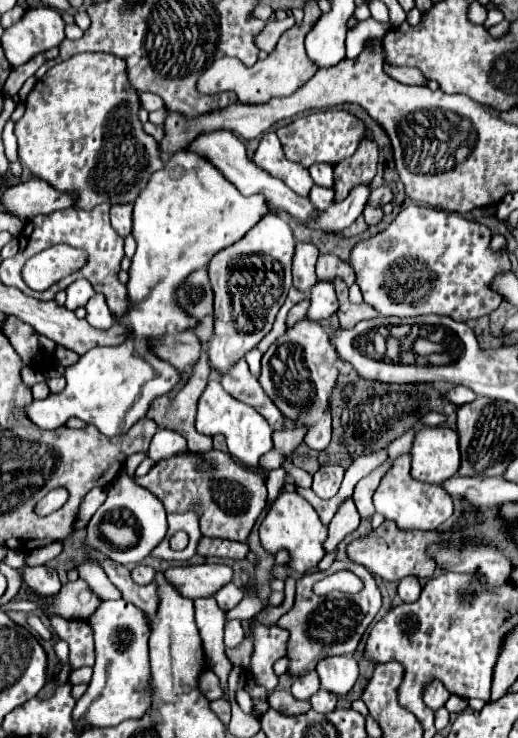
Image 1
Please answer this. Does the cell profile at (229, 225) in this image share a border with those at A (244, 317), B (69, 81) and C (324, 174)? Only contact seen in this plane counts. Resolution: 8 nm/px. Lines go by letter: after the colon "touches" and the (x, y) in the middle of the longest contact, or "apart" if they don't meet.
A: touches (238, 239)
B: touches (147, 182)
C: apart

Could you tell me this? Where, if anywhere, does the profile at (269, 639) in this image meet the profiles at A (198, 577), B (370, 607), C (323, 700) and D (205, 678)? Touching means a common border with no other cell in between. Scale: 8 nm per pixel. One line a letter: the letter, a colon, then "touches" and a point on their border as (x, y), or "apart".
A: apart
B: touches (288, 636)
C: apart
D: apart

